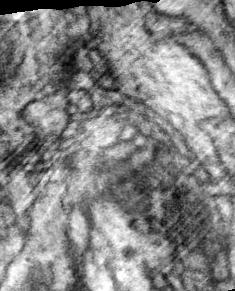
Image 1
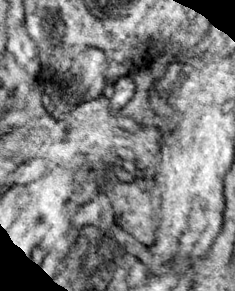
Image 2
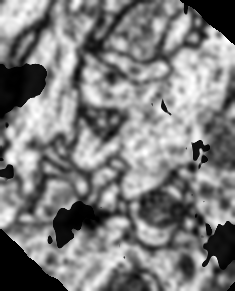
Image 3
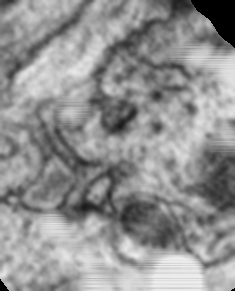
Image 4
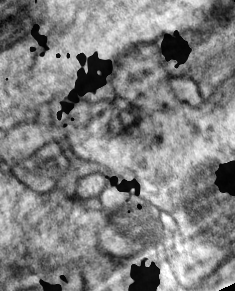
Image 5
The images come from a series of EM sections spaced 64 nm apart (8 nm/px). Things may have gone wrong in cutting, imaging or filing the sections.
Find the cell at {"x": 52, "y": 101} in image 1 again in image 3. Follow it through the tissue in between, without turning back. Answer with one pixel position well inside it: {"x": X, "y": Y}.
{"x": 155, "y": 216}

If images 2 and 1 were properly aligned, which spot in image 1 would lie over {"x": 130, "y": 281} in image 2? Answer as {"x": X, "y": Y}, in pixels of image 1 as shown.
{"x": 226, "y": 217}

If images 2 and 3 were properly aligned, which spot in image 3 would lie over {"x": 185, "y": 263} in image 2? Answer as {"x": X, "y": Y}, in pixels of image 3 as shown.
{"x": 55, "y": 27}

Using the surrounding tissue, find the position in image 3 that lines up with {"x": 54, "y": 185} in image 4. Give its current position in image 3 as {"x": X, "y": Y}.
{"x": 60, "y": 198}

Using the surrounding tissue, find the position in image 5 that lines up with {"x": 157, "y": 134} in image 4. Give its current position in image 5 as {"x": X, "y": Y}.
{"x": 159, "y": 148}

